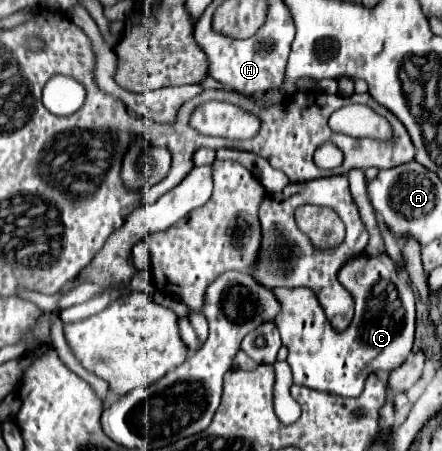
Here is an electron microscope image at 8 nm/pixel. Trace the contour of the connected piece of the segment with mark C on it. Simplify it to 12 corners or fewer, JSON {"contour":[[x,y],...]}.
{"contour":[[386,254],[338,280],[336,332],[308,288],[276,288],[294,384],[360,396],[412,352],[414,292]]}

